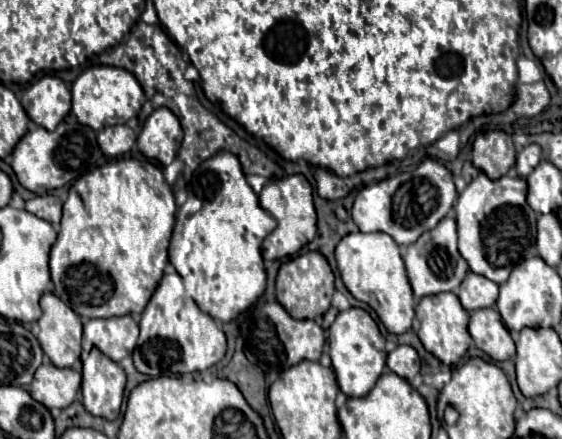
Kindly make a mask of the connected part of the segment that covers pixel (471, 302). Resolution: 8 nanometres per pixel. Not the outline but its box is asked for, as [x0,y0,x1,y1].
[455,271,499,311]

